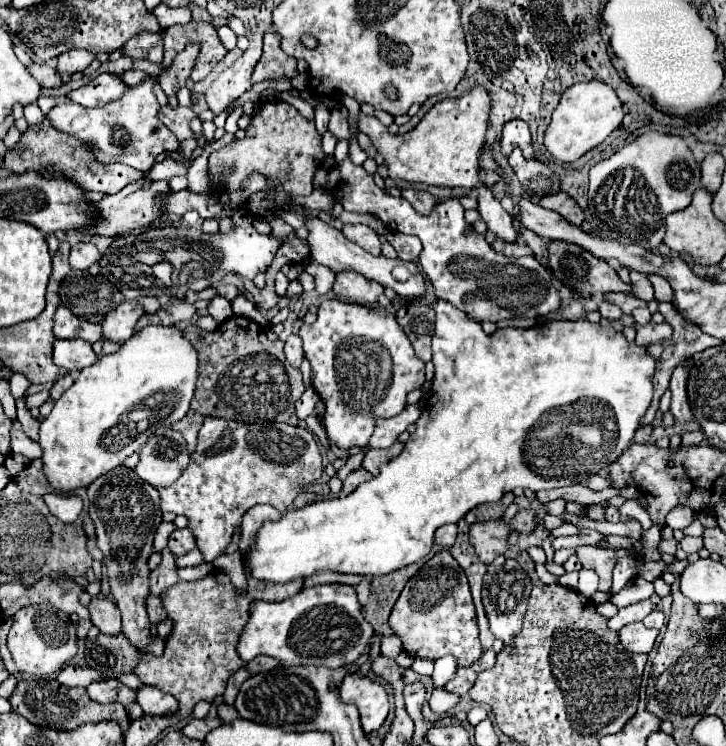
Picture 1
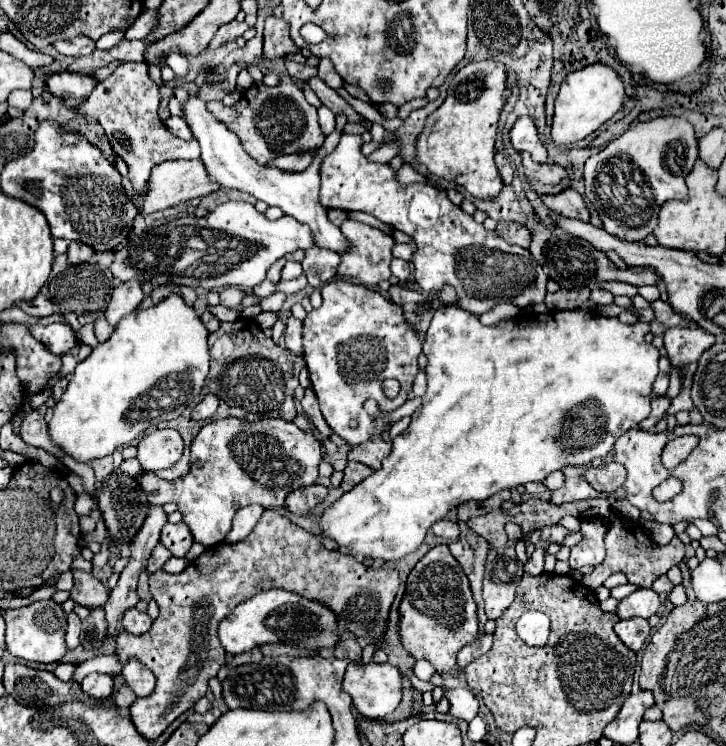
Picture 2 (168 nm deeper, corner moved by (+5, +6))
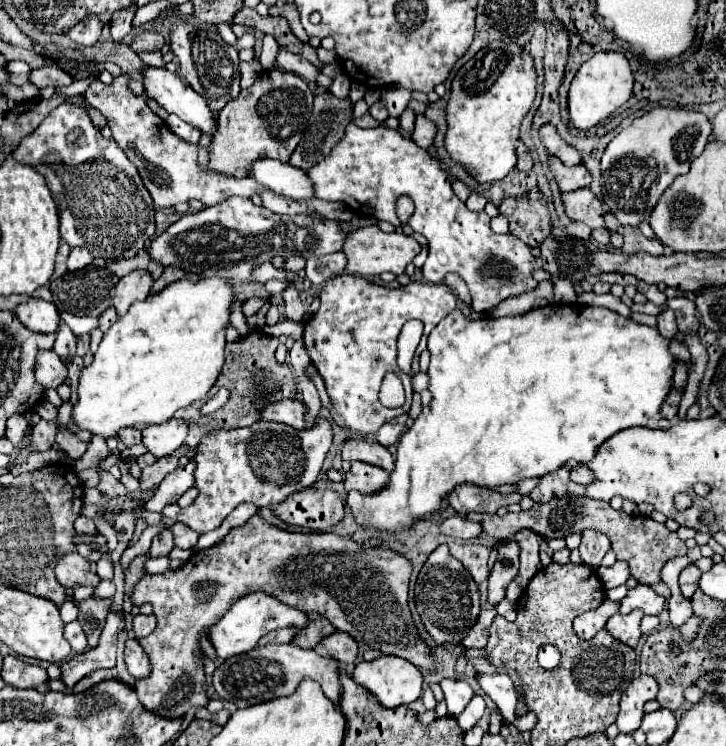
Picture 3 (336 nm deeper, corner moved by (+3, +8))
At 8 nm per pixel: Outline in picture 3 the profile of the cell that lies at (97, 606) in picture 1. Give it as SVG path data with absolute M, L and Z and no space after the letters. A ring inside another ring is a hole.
M78 552L66 554L58 560L56 566L56 578L62 586L66 588L76 588L76 586L98 586L100 578L90 570L90 562L82 558Z

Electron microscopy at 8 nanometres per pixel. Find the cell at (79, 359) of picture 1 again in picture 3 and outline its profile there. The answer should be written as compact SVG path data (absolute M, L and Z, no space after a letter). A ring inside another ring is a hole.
M32 298L30 302L20 304L16 308L16 316L28 330L38 334L54 334L58 332L60 326L60 316L56 306L40 298Z

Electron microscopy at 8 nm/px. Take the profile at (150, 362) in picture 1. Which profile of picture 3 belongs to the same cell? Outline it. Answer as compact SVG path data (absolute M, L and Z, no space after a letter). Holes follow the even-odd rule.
M204 278L196 284L178 280L166 286L160 294L134 302L128 314L118 318L104 334L98 352L94 354L94 362L80 374L78 402L70 412L76 428L102 438L114 438L122 428L162 424L170 420L176 410L206 398L224 364L224 326L228 324L228 310L232 302L232 284L220 278Z

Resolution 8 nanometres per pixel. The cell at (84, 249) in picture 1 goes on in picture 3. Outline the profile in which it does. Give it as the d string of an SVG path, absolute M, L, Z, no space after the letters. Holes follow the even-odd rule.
M72 248L70 256L68 256L68 268L70 270L80 270L80 268L86 268L92 260L94 258L86 248Z

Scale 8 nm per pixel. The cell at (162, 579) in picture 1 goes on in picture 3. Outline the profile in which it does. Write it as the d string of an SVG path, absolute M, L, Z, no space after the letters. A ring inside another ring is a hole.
M162 530L160 534L154 536L152 540L152 546L150 546L150 558L160 558L160 556L168 556L174 548L174 542L172 542L172 532L170 530Z

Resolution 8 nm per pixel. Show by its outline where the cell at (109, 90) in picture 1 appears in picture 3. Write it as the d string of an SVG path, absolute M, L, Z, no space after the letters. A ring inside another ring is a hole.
M46 66L46 68L36 68L30 72L30 82L36 84L38 88L46 88L46 86L70 86L74 82L74 78L70 78L70 74L66 74L64 70L58 70L58 66Z

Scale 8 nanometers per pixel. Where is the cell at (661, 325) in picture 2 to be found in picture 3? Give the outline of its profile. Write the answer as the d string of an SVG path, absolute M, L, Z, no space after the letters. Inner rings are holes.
M638 282L638 292L642 292L652 304L656 304L660 308L660 312L666 310L666 294L660 292L654 284L646 284L646 282Z

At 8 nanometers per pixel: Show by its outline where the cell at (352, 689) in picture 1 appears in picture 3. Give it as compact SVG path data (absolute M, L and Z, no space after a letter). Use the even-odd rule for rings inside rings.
M380 656L372 662L362 662L354 668L352 676L384 708L410 704L422 690L420 670L398 656Z

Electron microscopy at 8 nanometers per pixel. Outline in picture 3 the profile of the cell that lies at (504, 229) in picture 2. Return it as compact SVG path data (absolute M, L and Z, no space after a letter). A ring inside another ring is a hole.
M526 194L524 198L508 198L498 206L500 214L510 222L510 234L526 242L530 248L542 244L550 236L550 214L538 194Z

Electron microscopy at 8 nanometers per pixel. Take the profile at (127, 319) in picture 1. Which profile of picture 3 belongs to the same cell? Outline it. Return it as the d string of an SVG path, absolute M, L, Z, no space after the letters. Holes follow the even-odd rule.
M134 270L128 276L120 278L120 282L116 284L116 294L112 298L112 306L116 308L118 316L124 316L132 302L146 300L150 294L150 286L152 276L148 274L148 270Z

